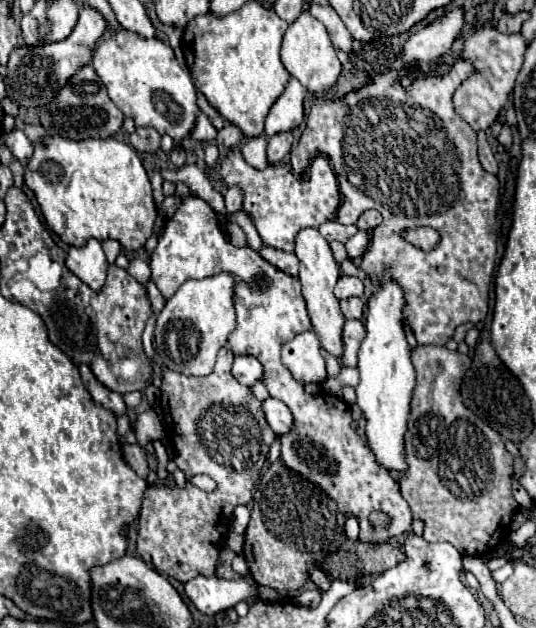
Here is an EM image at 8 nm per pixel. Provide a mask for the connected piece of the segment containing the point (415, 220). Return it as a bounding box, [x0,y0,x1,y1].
[291,60,499,346]

